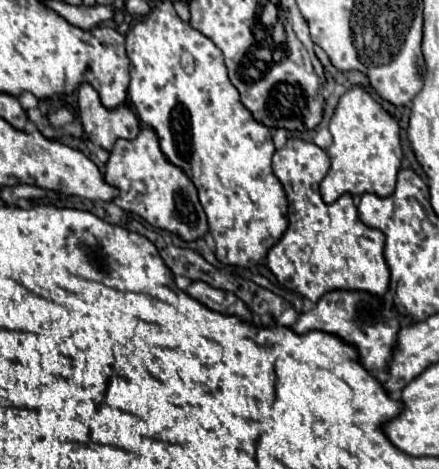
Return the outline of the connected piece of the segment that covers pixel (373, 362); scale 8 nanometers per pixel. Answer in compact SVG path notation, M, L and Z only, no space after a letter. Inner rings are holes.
M333 290L325 294L311 312L303 312L299 320L291 326L291 330L297 334L321 330L321 332L339 336L345 344L357 350L359 364L365 366L367 370L387 368L387 362L395 348L399 328L401 328L401 316L399 316L399 310L395 310L395 304L389 294L387 298L379 298L367 292L347 292L347 290ZM381 310L385 310L385 316Z

